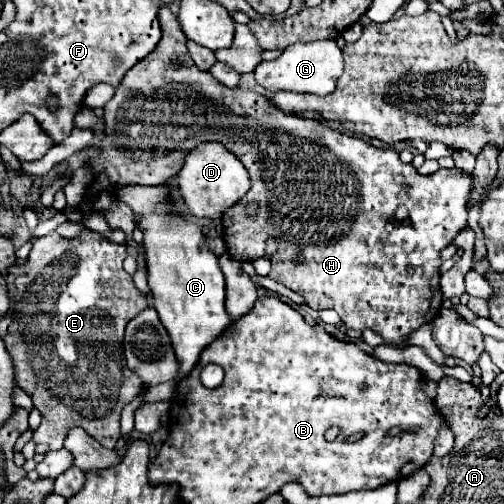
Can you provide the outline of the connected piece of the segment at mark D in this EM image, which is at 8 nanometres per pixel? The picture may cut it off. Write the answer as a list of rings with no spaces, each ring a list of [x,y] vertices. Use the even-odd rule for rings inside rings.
[[[205,141],[185,157],[183,169],[177,173],[177,185],[191,215],[219,219],[227,207],[235,205],[249,191],[251,181],[245,165],[231,151],[217,141]]]

